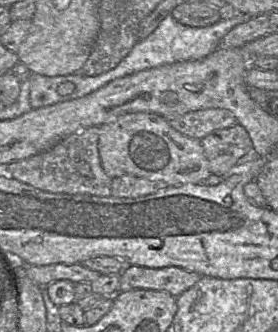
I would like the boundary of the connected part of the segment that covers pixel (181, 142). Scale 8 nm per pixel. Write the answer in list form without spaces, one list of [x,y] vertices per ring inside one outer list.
[[[129,113],[99,126],[98,153],[105,174],[111,179],[130,175],[163,181],[168,187],[203,185],[211,172],[201,140],[182,135],[164,118],[153,113]]]

